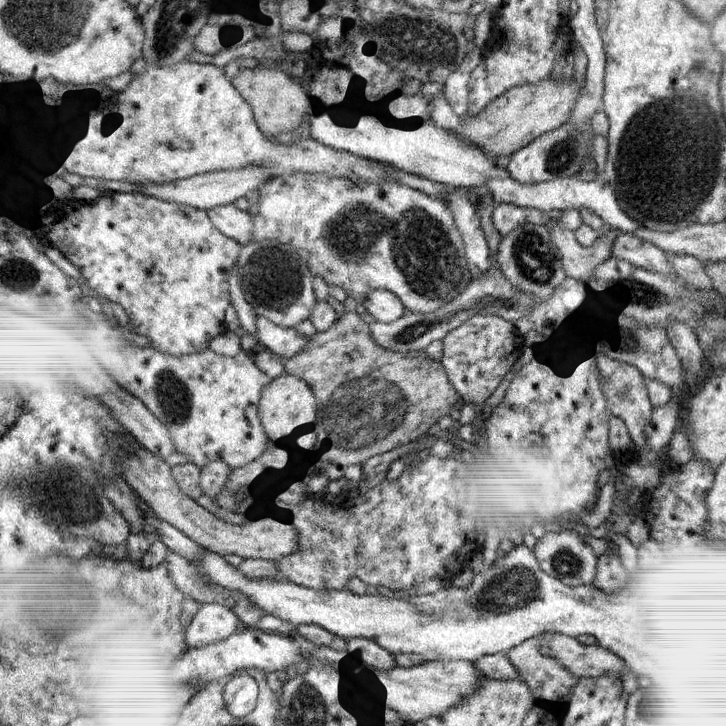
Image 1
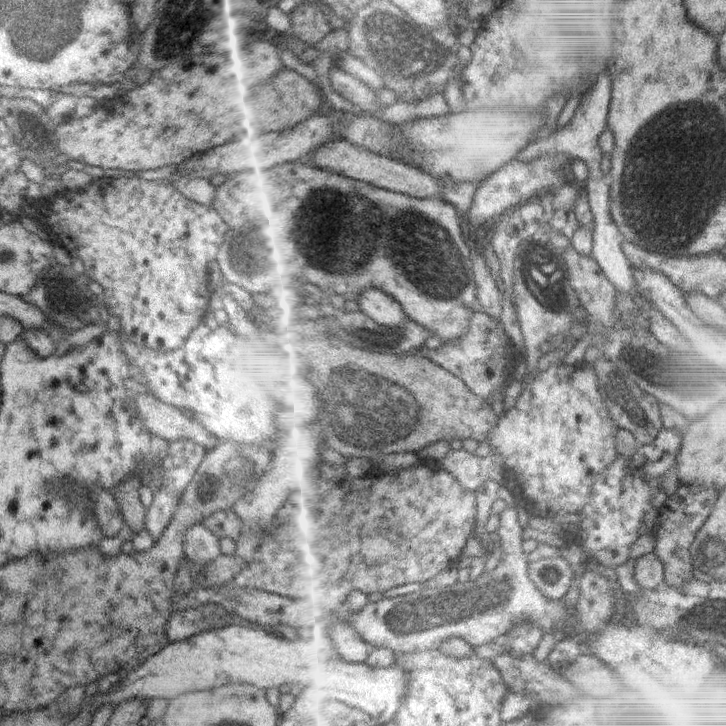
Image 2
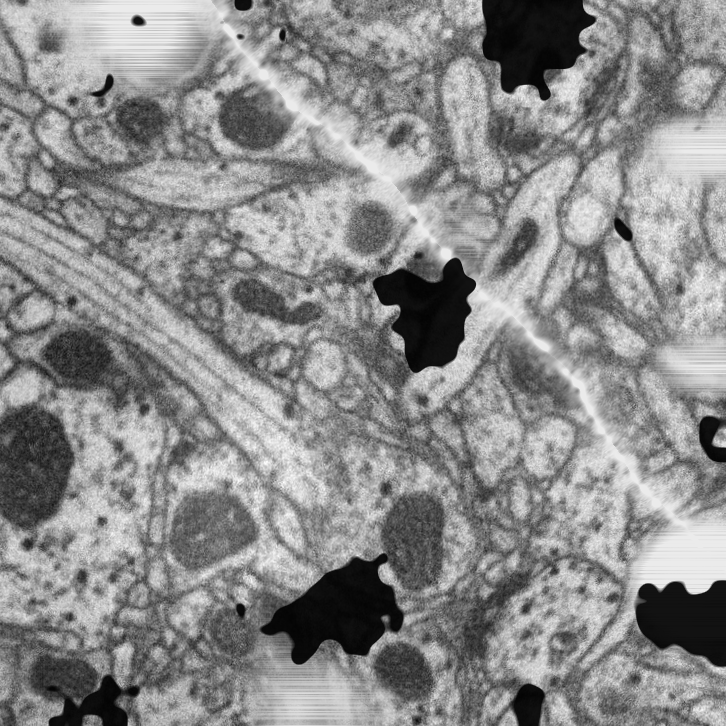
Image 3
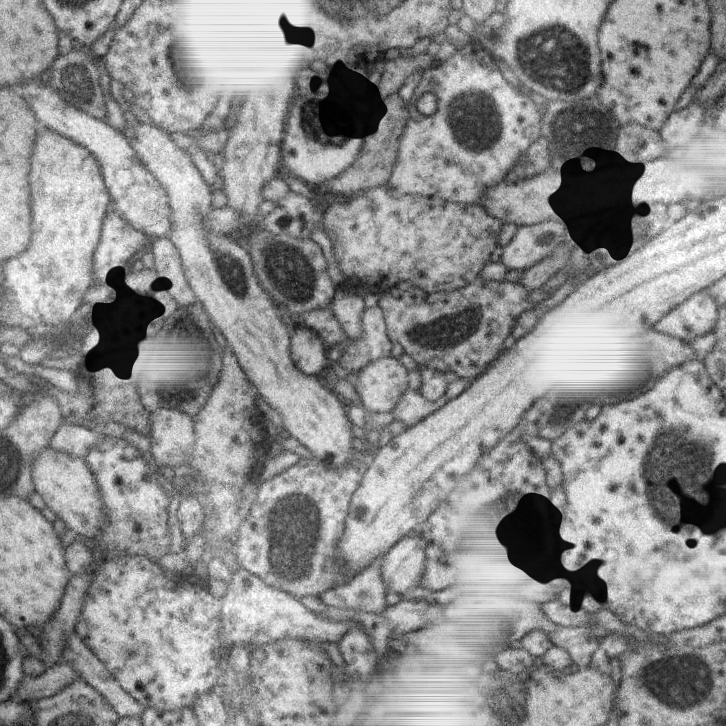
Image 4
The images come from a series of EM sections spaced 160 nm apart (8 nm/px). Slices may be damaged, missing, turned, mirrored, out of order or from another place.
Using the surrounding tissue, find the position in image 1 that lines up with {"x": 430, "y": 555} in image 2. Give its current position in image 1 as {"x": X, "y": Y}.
{"x": 440, "y": 548}

